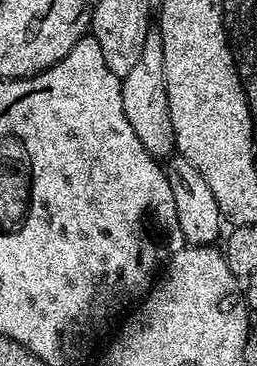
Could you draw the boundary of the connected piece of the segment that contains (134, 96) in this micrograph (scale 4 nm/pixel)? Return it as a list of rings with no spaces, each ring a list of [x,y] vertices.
[[[152,28],[147,33],[145,48],[141,48],[141,56],[133,69],[121,79],[121,104],[125,104],[125,117],[129,120],[137,140],[145,144],[145,152],[149,152],[156,160],[166,160],[176,153],[173,136],[173,120],[169,116],[169,100],[165,88],[165,52],[163,36],[158,29]]]

